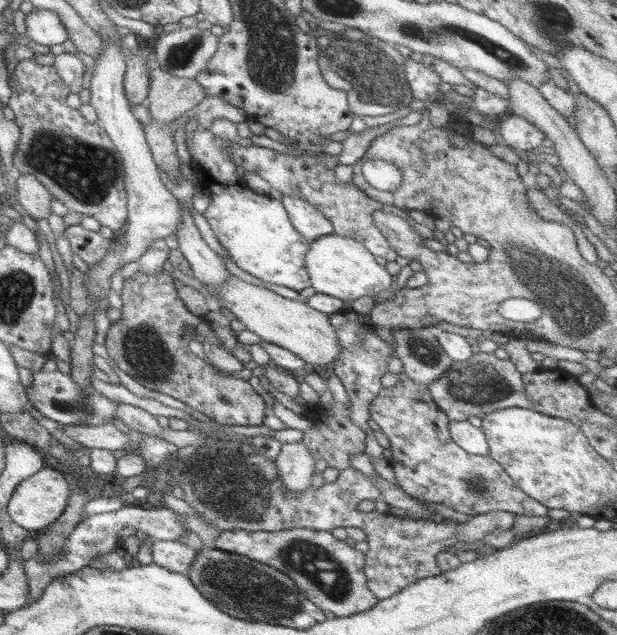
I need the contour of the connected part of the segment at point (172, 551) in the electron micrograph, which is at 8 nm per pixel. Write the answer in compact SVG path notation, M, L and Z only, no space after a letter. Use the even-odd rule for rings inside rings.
M151 541L152 563L171 572L187 575L199 549L191 549L178 541Z

